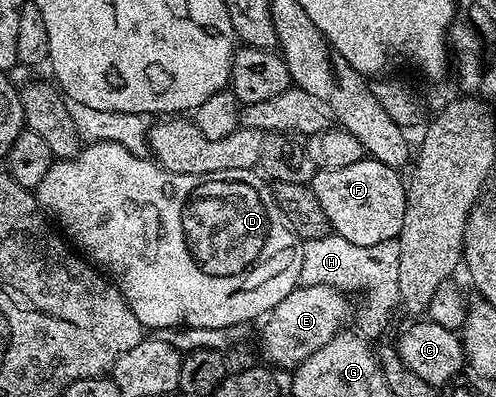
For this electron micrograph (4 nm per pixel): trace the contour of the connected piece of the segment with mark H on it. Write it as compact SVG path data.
M328 234L303 244L303 269L299 278L303 284L329 286L344 294L364 292L367 297L359 312L357 328L368 341L375 342L387 328L391 307L399 304L400 270L401 254L395 240L377 242L377 246L357 246L353 242L345 242L345 238Z

